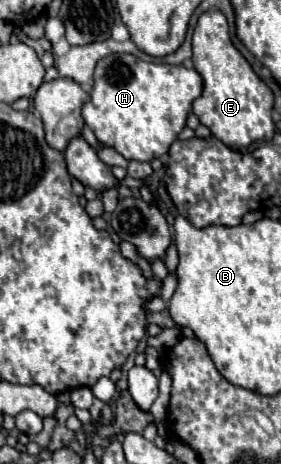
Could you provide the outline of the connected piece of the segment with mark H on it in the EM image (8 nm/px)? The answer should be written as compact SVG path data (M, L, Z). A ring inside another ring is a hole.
M110 54L96 64L94 88L90 100L82 106L82 118L92 128L100 144L114 148L126 160L150 162L156 156L164 156L170 144L178 138L180 130L186 126L186 118L192 102L202 94L202 78L196 70L170 64L144 62L132 54Z

